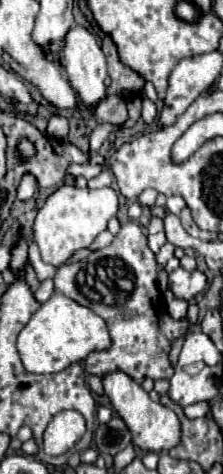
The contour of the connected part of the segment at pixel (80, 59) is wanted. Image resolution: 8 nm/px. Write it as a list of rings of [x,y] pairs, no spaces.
[[[74,25],[64,39],[64,67],[68,81],[80,95],[86,109],[94,109],[106,97],[106,59],[94,35]]]

